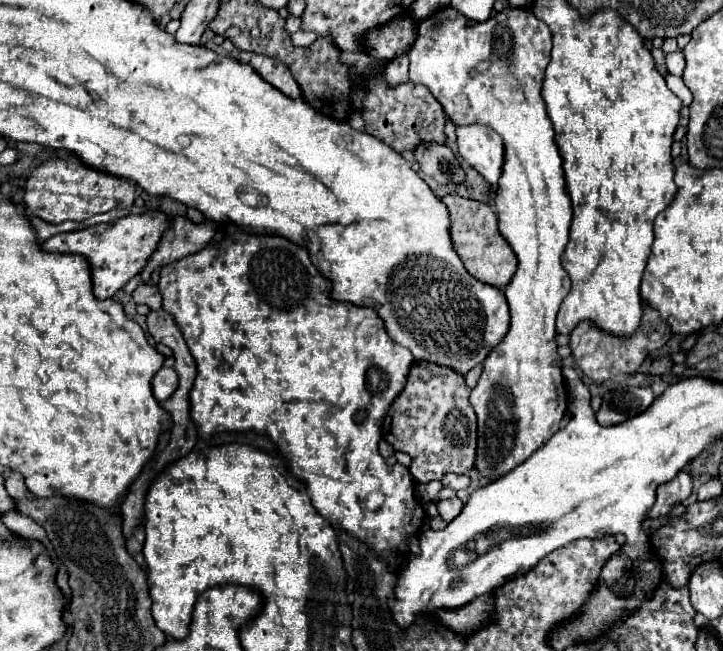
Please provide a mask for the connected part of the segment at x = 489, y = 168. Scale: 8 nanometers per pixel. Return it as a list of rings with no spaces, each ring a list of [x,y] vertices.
[[[466,125],[456,129],[458,151],[490,185],[496,185],[504,165],[504,141],[488,127]]]

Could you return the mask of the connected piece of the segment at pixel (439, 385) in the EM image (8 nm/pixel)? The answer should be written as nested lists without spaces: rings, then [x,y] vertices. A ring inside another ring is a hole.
[[[416,361],[410,369],[408,383],[402,389],[402,393],[394,399],[390,411],[384,417],[382,435],[384,439],[396,449],[404,451],[412,457],[410,473],[414,475],[416,483],[430,483],[440,481],[444,473],[470,473],[474,469],[476,459],[476,445],[478,445],[478,423],[476,413],[468,401],[470,387],[464,383],[464,377],[456,373],[450,367],[428,363],[428,361]]]

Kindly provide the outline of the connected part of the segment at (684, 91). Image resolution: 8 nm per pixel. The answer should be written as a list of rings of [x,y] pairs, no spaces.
[[[666,75],[666,83],[668,83],[670,91],[682,99],[682,103],[684,103],[684,105],[690,105],[690,103],[692,103],[692,93],[690,93],[690,89],[684,85],[682,77]]]

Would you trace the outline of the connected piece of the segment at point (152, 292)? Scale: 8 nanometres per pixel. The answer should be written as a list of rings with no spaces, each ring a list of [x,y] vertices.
[[[140,283],[136,287],[136,291],[132,293],[132,299],[136,303],[148,305],[150,309],[160,309],[162,307],[162,299],[160,299],[160,293],[158,293],[158,287],[150,285],[150,283]]]

